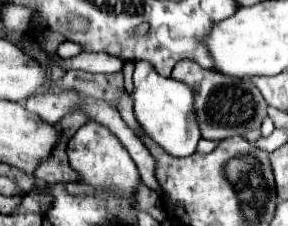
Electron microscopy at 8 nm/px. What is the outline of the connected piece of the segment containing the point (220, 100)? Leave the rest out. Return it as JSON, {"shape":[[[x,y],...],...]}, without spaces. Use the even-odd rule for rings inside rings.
{"shape":[[[192,60],[178,62],[172,70],[172,78],[192,88],[196,120],[200,126],[200,134],[206,140],[224,140],[236,134],[244,136],[252,128],[260,128],[262,118],[266,116],[266,100],[250,80],[228,78],[214,70],[204,70]]]}

